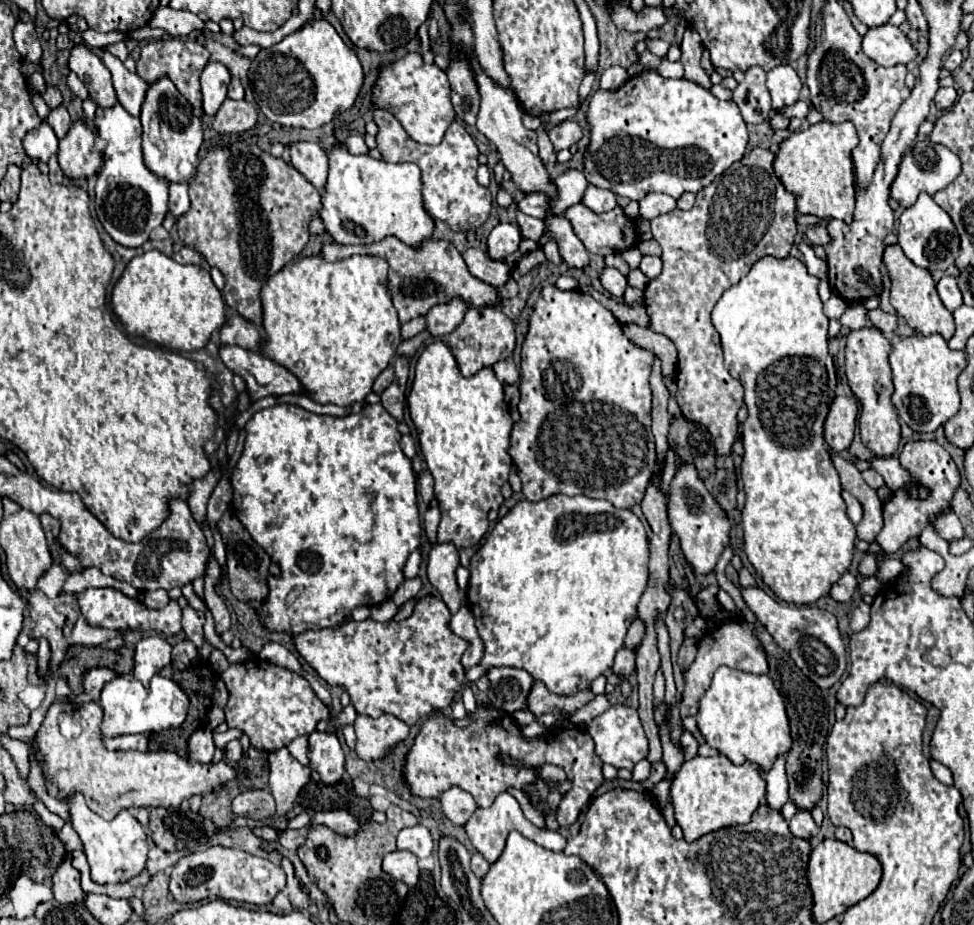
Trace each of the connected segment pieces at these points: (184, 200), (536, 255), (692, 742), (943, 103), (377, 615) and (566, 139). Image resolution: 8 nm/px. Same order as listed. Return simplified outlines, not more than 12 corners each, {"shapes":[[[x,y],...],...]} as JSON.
{"shapes":[[[170,183],[170,211],[174,217],[188,211],[188,185]],[[542,249],[522,257],[512,269],[512,277],[520,279],[532,267],[546,261]],[[690,731],[682,733],[680,739],[686,759],[698,755],[698,741]],[[940,87],[934,103],[948,109],[956,101],[954,87]],[[388,599],[372,607],[372,619],[386,623],[398,607]],[[572,119],[552,127],[556,153],[580,141],[582,129]]]}

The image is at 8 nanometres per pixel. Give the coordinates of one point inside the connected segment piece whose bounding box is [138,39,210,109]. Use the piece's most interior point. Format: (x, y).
(183, 61)

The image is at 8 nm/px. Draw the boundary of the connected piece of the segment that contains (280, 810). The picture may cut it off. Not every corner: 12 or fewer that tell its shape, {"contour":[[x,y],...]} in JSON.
{"contour":[[288,749],[272,751],[270,791],[276,815],[268,819],[284,829],[282,815],[292,809],[310,781],[310,767],[288,759]]}

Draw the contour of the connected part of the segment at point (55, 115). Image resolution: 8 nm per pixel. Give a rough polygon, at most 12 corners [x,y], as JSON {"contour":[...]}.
{"contour":[[63,105],[52,109],[46,121],[62,139],[72,127]]}

